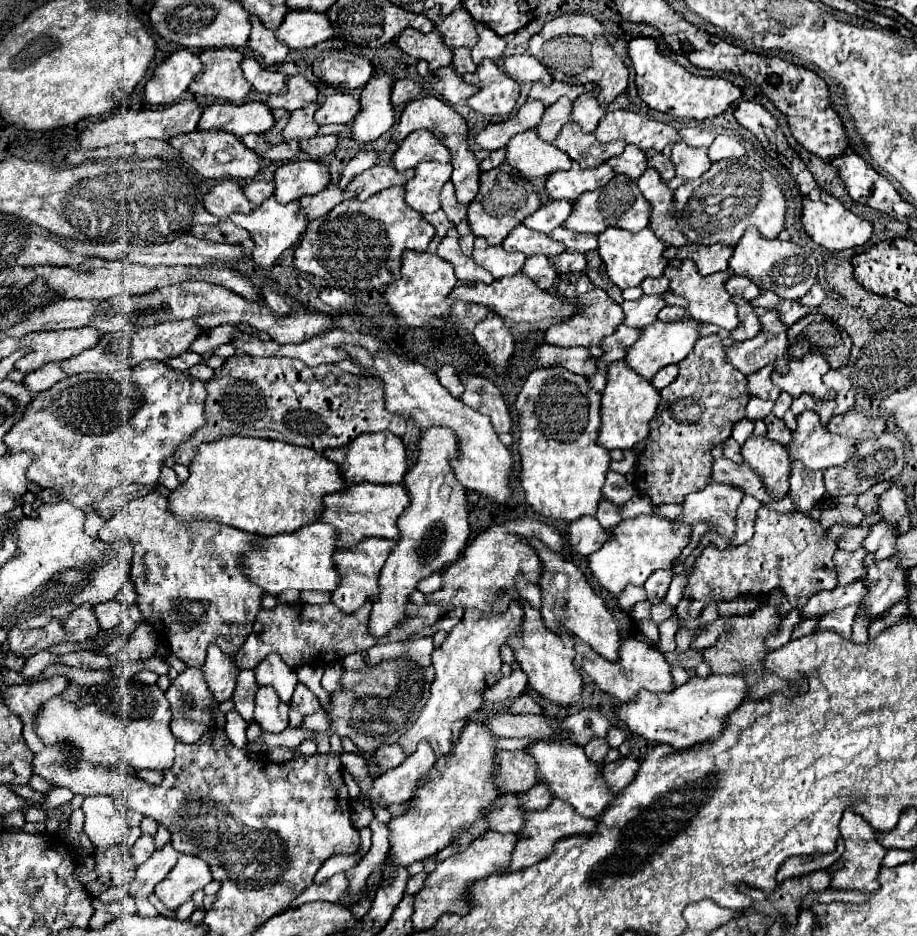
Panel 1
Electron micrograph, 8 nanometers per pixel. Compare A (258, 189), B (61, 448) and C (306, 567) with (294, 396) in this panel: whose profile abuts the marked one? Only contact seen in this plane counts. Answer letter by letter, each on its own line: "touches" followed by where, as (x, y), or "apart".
A: apart
B: touches (204, 418)
C: apart

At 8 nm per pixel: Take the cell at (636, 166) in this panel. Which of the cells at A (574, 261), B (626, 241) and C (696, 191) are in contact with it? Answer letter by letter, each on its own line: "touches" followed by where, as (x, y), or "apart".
A: apart
B: apart
C: apart

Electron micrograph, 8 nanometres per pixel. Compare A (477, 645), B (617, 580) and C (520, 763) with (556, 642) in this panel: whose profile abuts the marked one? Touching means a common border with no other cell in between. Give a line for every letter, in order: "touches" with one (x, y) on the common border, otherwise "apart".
A: touches (523, 620)
B: apart
C: apart

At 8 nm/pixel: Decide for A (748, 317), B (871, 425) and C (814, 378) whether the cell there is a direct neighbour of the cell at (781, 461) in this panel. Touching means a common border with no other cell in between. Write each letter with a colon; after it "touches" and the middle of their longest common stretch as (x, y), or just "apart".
A: apart
B: apart
C: apart

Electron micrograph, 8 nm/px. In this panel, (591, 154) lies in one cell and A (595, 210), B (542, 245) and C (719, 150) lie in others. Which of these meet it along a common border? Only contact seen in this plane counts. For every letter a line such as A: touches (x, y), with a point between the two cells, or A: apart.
A: apart
B: apart
C: apart

